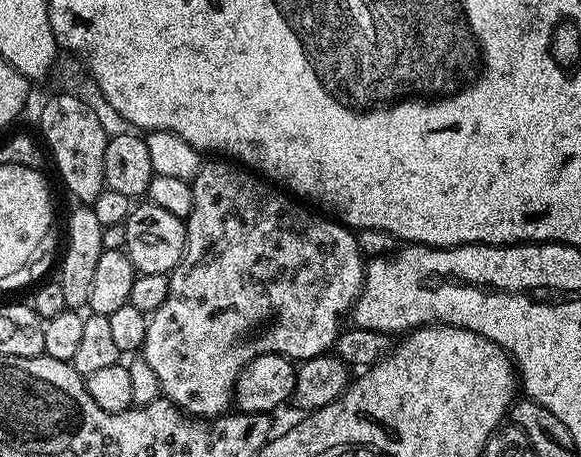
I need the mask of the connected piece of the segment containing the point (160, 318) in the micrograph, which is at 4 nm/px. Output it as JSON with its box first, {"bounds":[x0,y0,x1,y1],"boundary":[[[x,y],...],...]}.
{"bounds":[140,160,366,418],"boundary":[[[206,160],[199,166],[198,173],[192,179],[192,212],[184,221],[186,247],[182,253],[182,259],[168,275],[170,283],[164,304],[160,304],[160,308],[156,308],[154,313],[149,315],[140,357],[148,364],[148,368],[152,368],[152,372],[156,372],[156,380],[160,383],[160,390],[164,397],[174,403],[183,414],[217,418],[231,409],[236,380],[243,368],[256,356],[285,354],[291,360],[305,360],[327,353],[333,347],[335,340],[344,329],[342,317],[345,314],[347,317],[353,311],[354,301],[358,299],[362,282],[366,279],[364,255],[358,246],[355,231],[351,227],[343,226],[341,222],[325,213],[315,212],[309,205],[275,188],[257,173],[230,160]]]}

